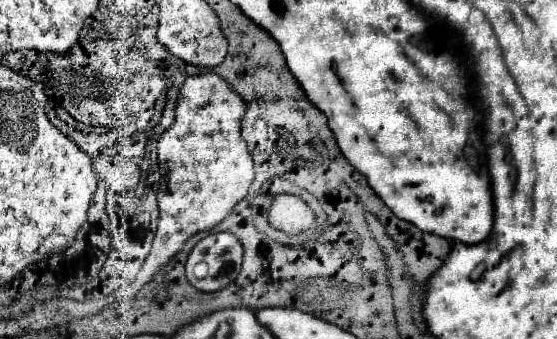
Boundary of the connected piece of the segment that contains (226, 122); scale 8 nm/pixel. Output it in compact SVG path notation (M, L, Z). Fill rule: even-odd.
M215 73L187 77L177 109L175 123L161 135L157 143L159 169L163 187L159 193L159 227L149 257L145 259L137 279L131 285L131 297L181 249L183 243L199 231L219 225L233 207L247 195L255 177L253 159L241 137L241 117L245 113L243 99Z

